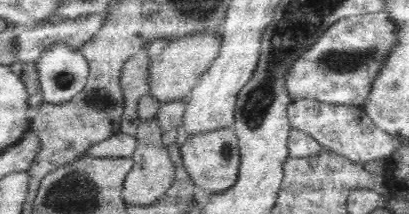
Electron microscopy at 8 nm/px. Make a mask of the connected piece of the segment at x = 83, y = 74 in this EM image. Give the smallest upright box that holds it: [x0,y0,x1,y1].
[34,43,89,105]

